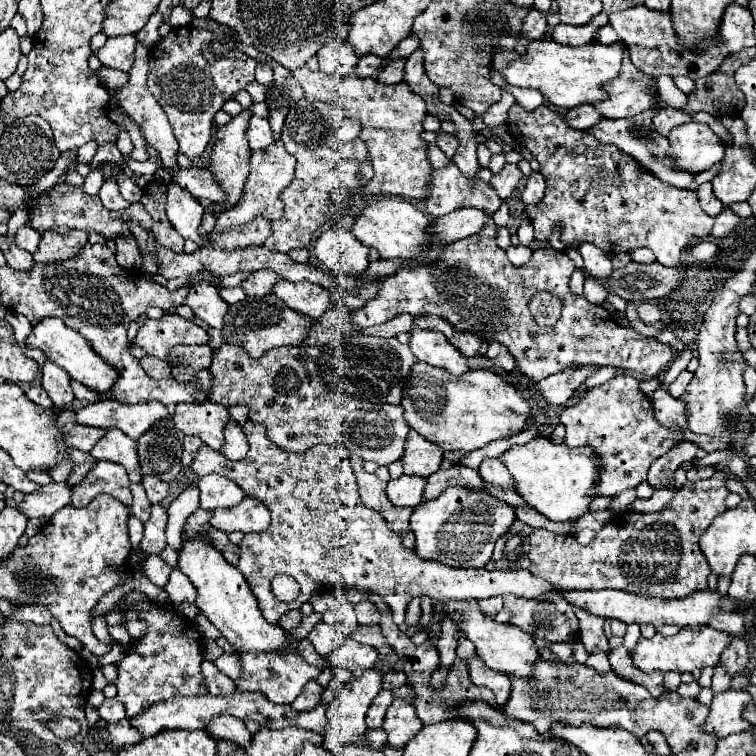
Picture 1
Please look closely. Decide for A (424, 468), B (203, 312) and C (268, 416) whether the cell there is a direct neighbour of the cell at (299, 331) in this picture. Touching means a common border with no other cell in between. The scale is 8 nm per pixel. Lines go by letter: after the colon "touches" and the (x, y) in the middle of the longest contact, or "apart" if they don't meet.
A: apart
B: touches (223, 317)
C: touches (264, 352)

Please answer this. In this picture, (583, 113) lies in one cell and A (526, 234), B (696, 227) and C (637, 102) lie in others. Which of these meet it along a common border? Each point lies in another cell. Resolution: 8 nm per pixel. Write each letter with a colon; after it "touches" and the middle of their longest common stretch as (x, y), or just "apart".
A: apart
B: touches (572, 126)
C: touches (598, 111)

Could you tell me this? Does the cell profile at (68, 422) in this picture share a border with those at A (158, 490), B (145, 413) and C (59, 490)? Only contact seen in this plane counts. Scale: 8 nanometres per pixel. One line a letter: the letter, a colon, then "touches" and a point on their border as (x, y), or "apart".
A: apart
B: touches (86, 424)
C: apart

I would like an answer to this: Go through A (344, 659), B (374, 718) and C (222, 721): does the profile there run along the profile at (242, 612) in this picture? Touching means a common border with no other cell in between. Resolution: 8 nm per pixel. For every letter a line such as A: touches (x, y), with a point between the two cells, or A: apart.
A: apart
B: apart
C: apart

